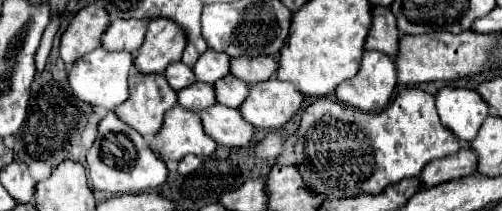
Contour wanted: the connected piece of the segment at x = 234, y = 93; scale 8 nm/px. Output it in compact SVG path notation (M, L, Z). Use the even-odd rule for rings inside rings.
M233 75L217 81L213 85L213 89L217 89L217 103L221 103L225 107L235 107L235 109L245 101L245 97L249 93L249 87Z

